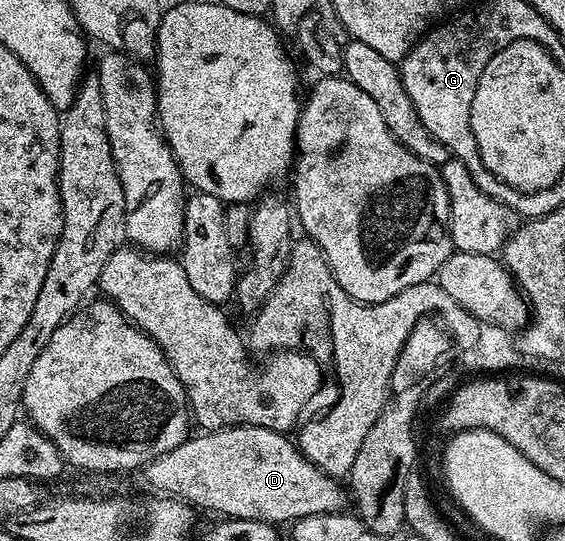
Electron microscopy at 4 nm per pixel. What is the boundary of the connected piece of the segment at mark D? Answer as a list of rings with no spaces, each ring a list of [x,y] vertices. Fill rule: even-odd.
[[[223,427],[221,431],[204,431],[196,433],[185,439],[182,445],[178,445],[178,449],[170,449],[170,453],[166,453],[162,457],[158,457],[154,461],[150,461],[142,469],[144,479],[149,483],[151,490],[156,493],[163,493],[173,496],[177,499],[184,500],[185,503],[193,508],[205,507],[208,511],[217,511],[217,516],[227,517],[230,519],[257,519],[258,521],[266,521],[277,525],[288,525],[298,519],[305,519],[311,515],[335,515],[341,510],[340,507],[346,503],[346,491],[343,486],[339,487],[337,480],[331,475],[327,475],[322,469],[315,467],[308,458],[298,449],[295,442],[288,440],[287,434],[271,431],[265,427]]]

